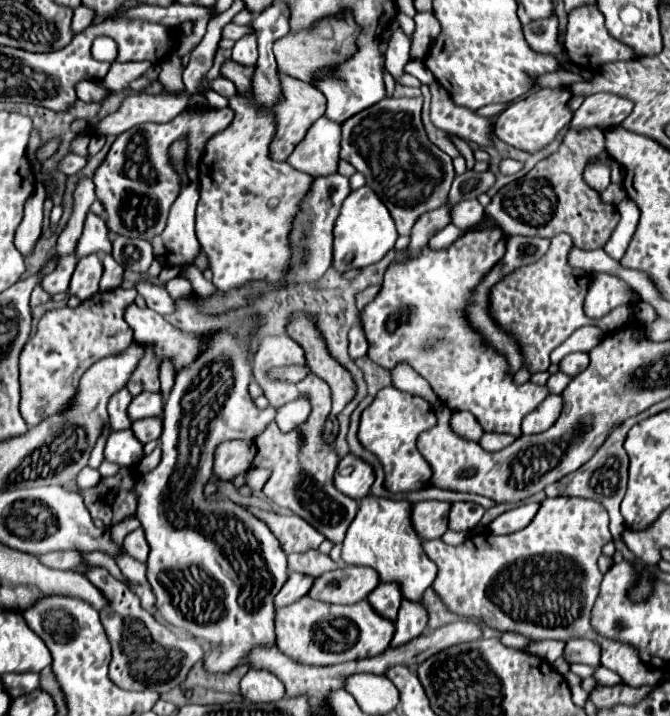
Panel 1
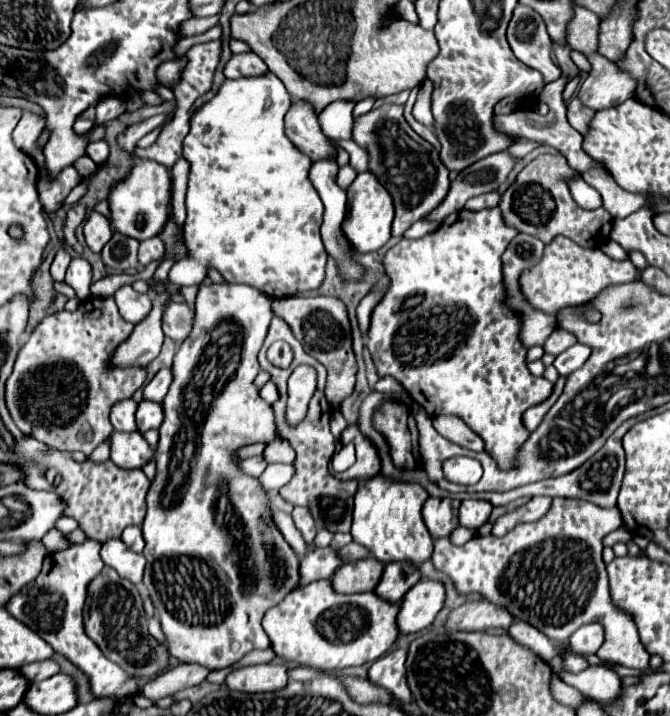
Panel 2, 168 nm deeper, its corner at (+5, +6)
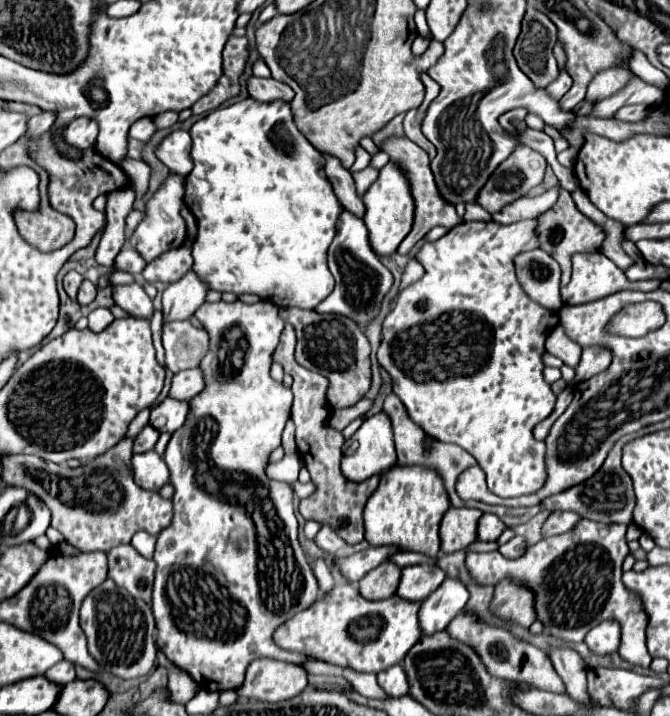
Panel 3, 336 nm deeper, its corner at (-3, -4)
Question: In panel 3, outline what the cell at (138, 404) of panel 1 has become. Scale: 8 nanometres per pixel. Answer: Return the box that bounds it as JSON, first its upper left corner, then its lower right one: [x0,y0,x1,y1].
[169,368,203,400]

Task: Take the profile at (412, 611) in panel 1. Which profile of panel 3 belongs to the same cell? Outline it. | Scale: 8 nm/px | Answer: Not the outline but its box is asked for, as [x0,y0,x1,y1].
[419,578,467,636]

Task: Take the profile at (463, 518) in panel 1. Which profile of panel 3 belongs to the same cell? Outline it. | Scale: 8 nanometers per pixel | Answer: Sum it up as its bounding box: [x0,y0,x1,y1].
[477,514,505,542]

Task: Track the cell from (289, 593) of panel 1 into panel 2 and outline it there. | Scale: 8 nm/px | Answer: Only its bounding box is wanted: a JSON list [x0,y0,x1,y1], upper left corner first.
[301,546,345,586]

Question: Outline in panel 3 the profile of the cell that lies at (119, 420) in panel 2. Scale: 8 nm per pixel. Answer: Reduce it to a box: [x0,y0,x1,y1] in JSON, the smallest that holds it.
[133,426,159,452]

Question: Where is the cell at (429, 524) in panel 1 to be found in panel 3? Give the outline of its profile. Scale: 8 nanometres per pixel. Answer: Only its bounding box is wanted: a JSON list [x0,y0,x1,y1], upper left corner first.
[441,508,483,552]

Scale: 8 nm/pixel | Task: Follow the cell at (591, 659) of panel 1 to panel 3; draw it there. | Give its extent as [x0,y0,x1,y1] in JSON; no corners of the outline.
[585,622,619,656]

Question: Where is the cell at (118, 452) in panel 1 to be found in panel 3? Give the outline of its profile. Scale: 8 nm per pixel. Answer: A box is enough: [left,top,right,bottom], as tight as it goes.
[133,450,169,490]

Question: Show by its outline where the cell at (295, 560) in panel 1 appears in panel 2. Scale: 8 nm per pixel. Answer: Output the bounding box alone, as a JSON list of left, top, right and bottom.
[339,542,367,560]

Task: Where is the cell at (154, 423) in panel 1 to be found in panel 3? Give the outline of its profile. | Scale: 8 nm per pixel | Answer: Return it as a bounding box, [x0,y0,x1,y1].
[149,398,187,432]

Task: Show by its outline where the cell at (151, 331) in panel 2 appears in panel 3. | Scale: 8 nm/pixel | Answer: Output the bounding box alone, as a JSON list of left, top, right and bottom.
[163,270,207,322]

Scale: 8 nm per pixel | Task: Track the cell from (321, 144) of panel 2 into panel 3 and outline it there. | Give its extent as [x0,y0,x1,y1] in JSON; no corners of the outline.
[321,152,363,218]

